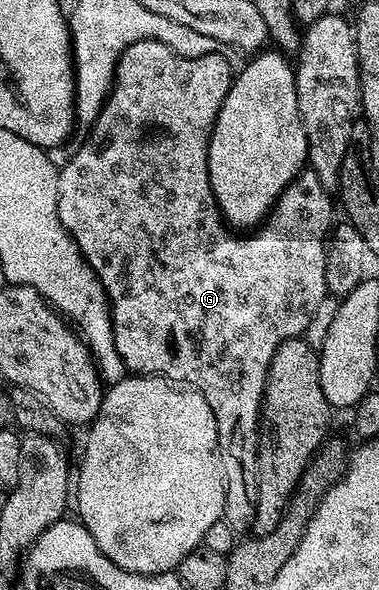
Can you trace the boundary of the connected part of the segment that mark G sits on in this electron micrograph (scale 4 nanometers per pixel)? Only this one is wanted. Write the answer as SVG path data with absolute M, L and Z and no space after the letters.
M157 41L134 42L132 46L125 48L125 52L120 54L119 62L115 65L115 81L111 93L107 95L107 101L104 102L93 128L84 137L87 139L84 140L83 147L80 150L76 149L71 159L59 170L57 212L68 236L83 255L83 259L91 265L91 270L107 294L107 300L111 304L113 340L117 348L117 356L121 356L125 368L135 376L178 380L184 387L196 390L198 394L205 396L205 404L213 408L219 437L219 464L223 468L223 483L225 484L222 521L227 522L229 528L233 528L236 532L243 532L243 530L247 532L253 524L253 516L257 516L259 407L263 405L269 364L273 360L273 352L277 352L282 342L300 337L306 331L313 312L317 312L317 304L321 304L321 300L328 297L325 284L325 260L327 259L329 231L333 226L333 221L331 222L333 198L317 180L315 173L307 168L289 183L271 213L267 215L265 224L260 225L254 233L250 236L236 236L228 229L211 191L207 167L207 149L211 143L211 133L221 104L233 81L233 69L231 70L230 64L222 58L221 54L216 52L200 58L186 58Z

